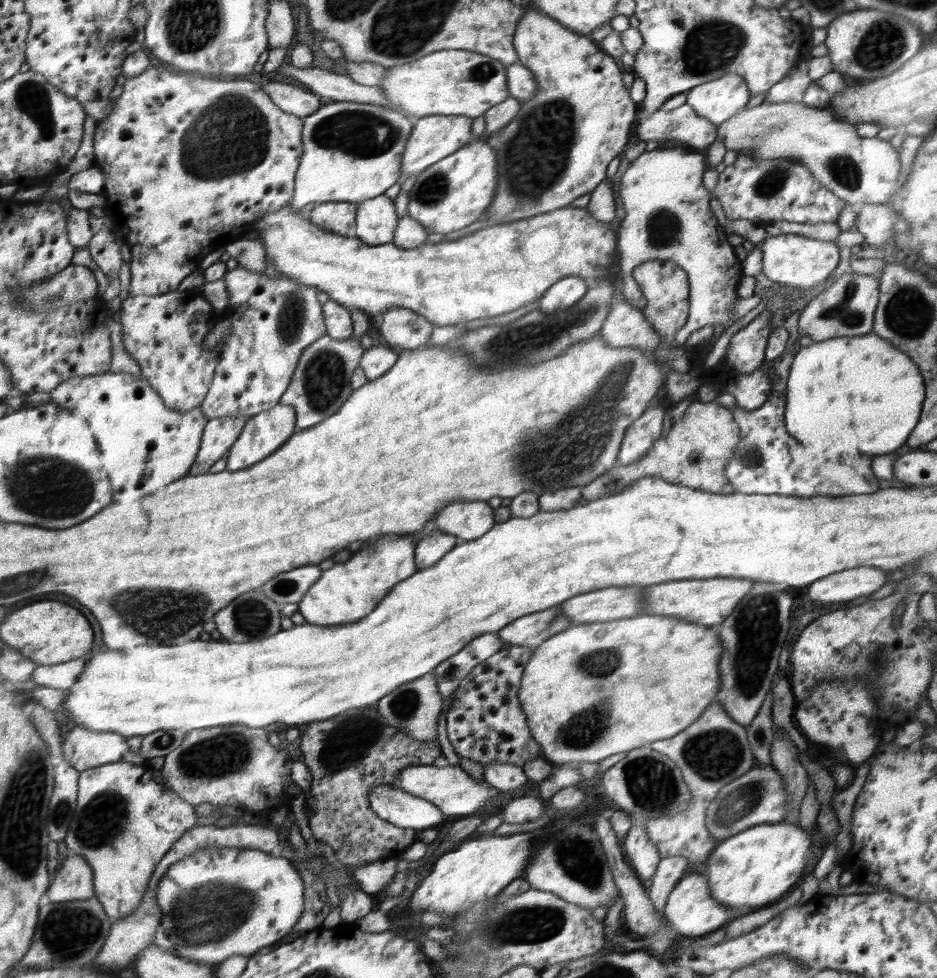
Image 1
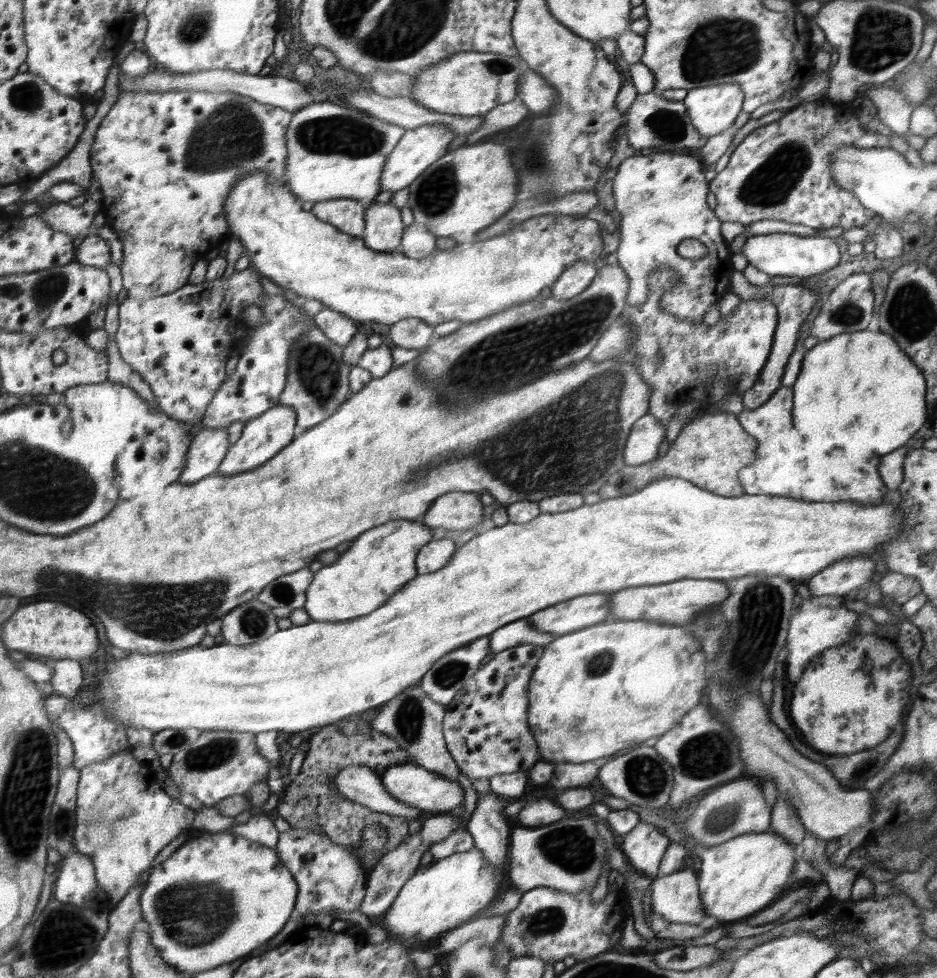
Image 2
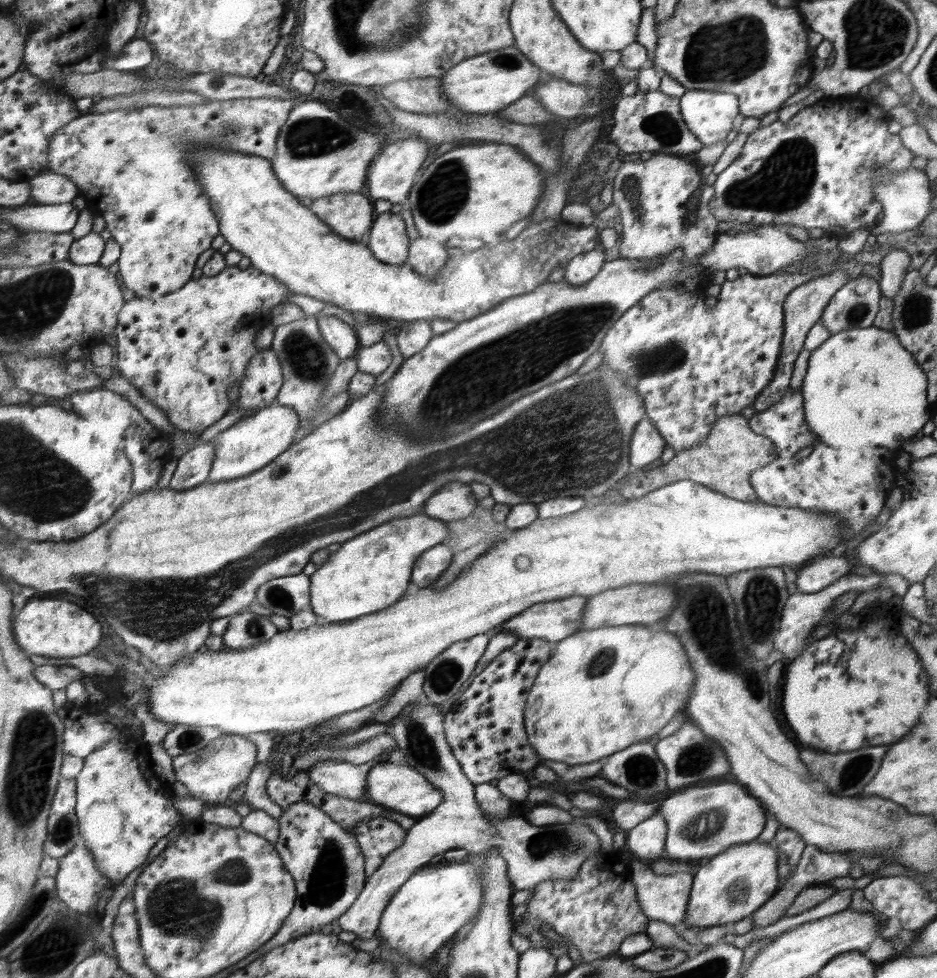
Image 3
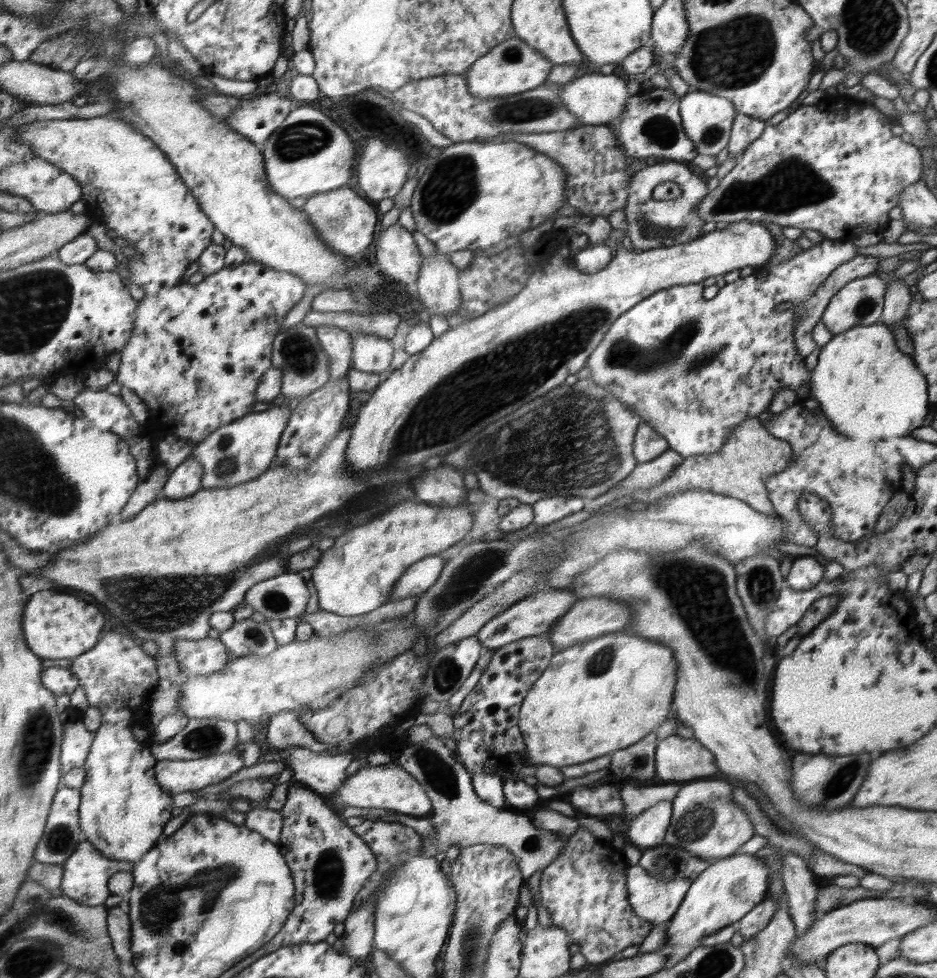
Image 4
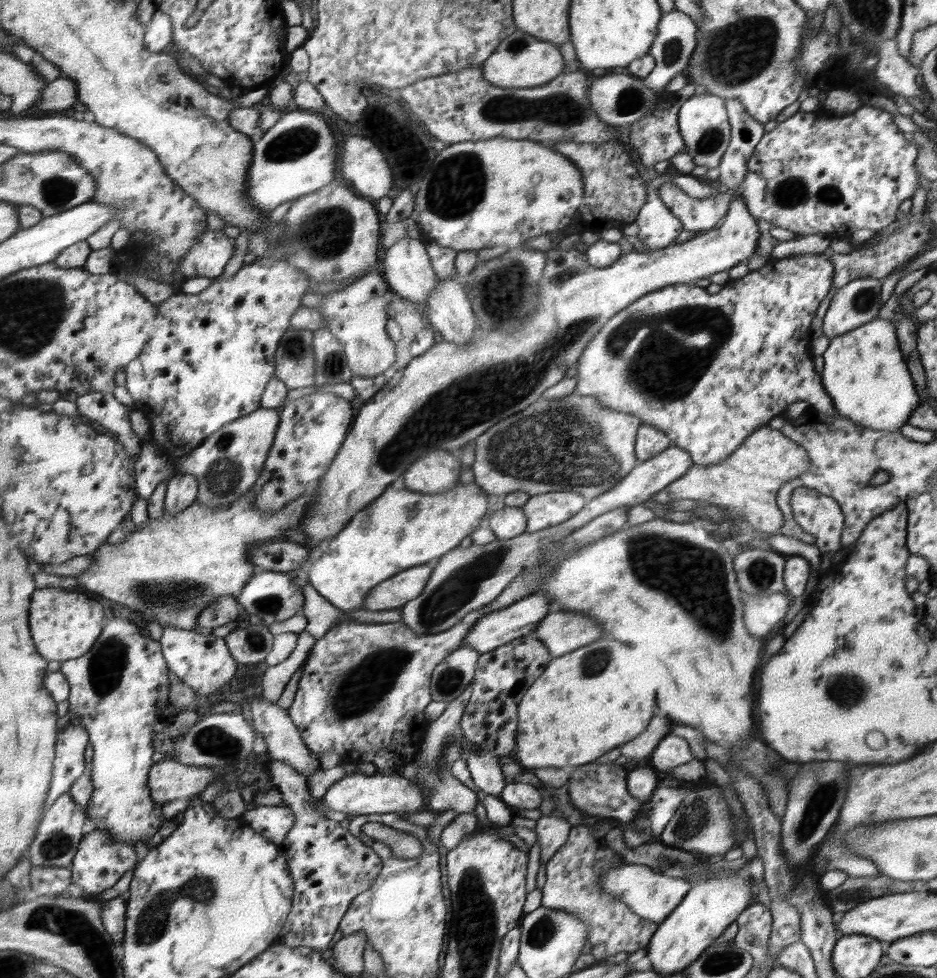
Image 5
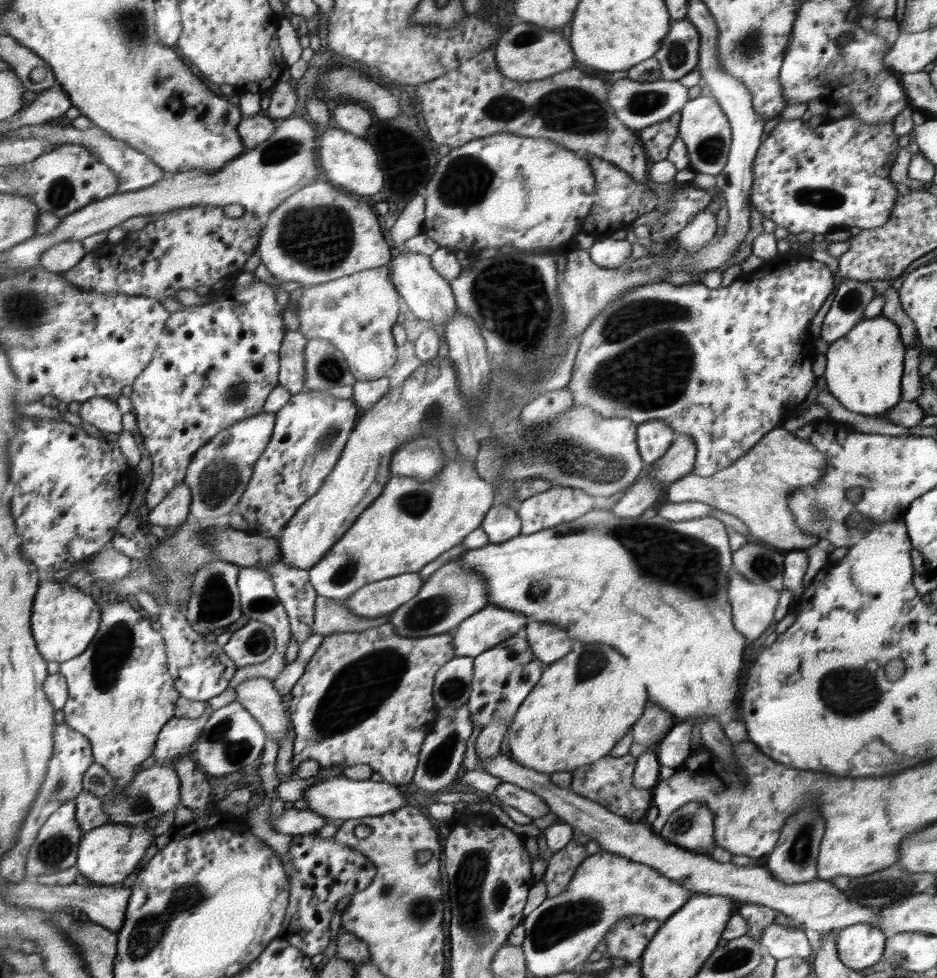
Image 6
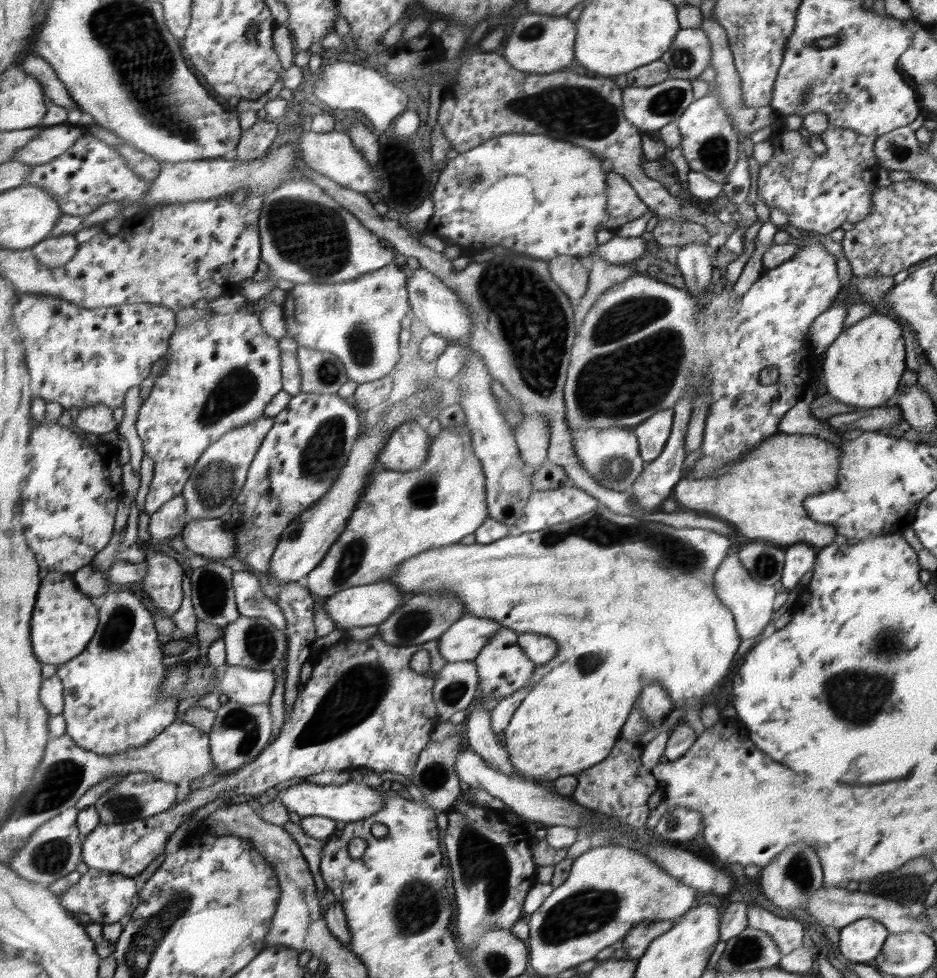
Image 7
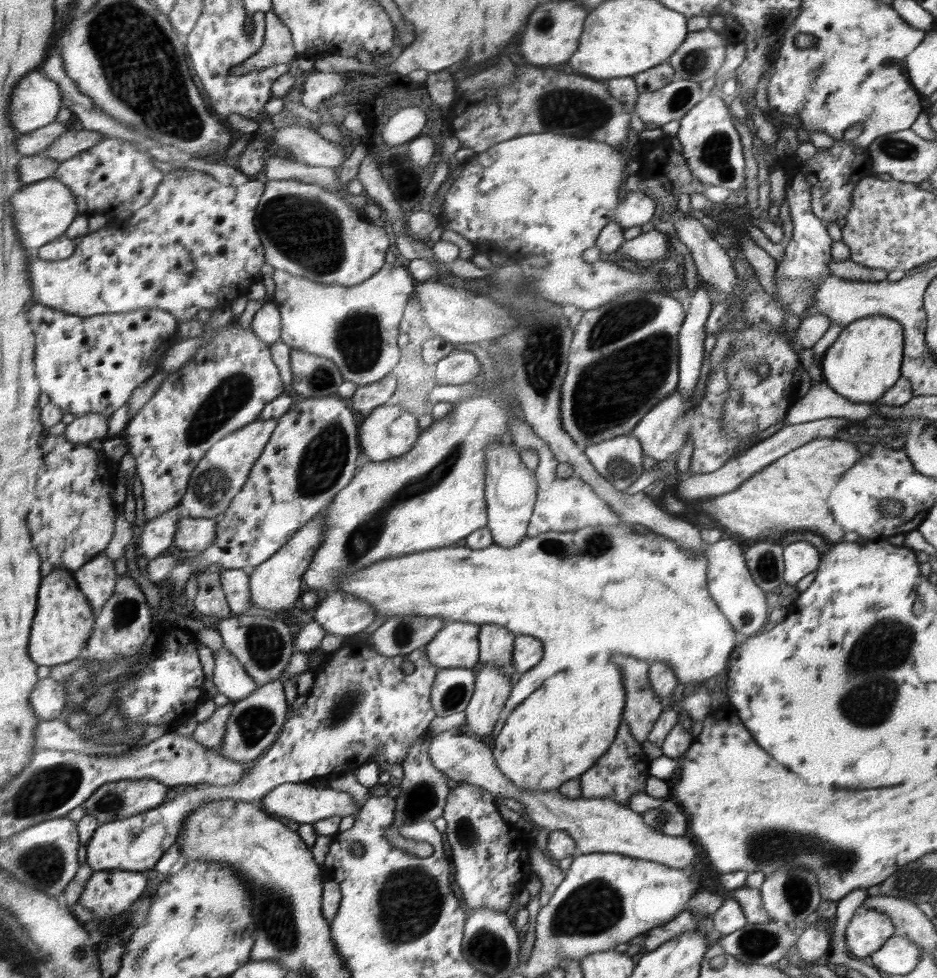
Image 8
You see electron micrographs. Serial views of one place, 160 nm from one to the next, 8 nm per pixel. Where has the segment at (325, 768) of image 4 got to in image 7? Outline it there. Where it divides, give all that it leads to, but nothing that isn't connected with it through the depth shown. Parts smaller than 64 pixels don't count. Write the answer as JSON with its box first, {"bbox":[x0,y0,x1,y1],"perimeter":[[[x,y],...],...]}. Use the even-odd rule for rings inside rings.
{"bbox":[217,666,275,706],"perimeter":[[[229,666],[224,668],[224,674],[217,686],[230,700],[250,706],[269,704],[275,684],[274,671]]]}

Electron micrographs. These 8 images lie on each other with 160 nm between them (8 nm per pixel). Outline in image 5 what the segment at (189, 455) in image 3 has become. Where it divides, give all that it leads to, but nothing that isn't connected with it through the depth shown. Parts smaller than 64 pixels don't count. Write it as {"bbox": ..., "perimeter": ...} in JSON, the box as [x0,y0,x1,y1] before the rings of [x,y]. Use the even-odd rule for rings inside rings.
{"bbox":[164,473,199,514],"perimeter":[[[176,473],[167,482],[167,495],[164,501],[165,512],[178,514],[198,500],[199,481],[191,474]]]}

